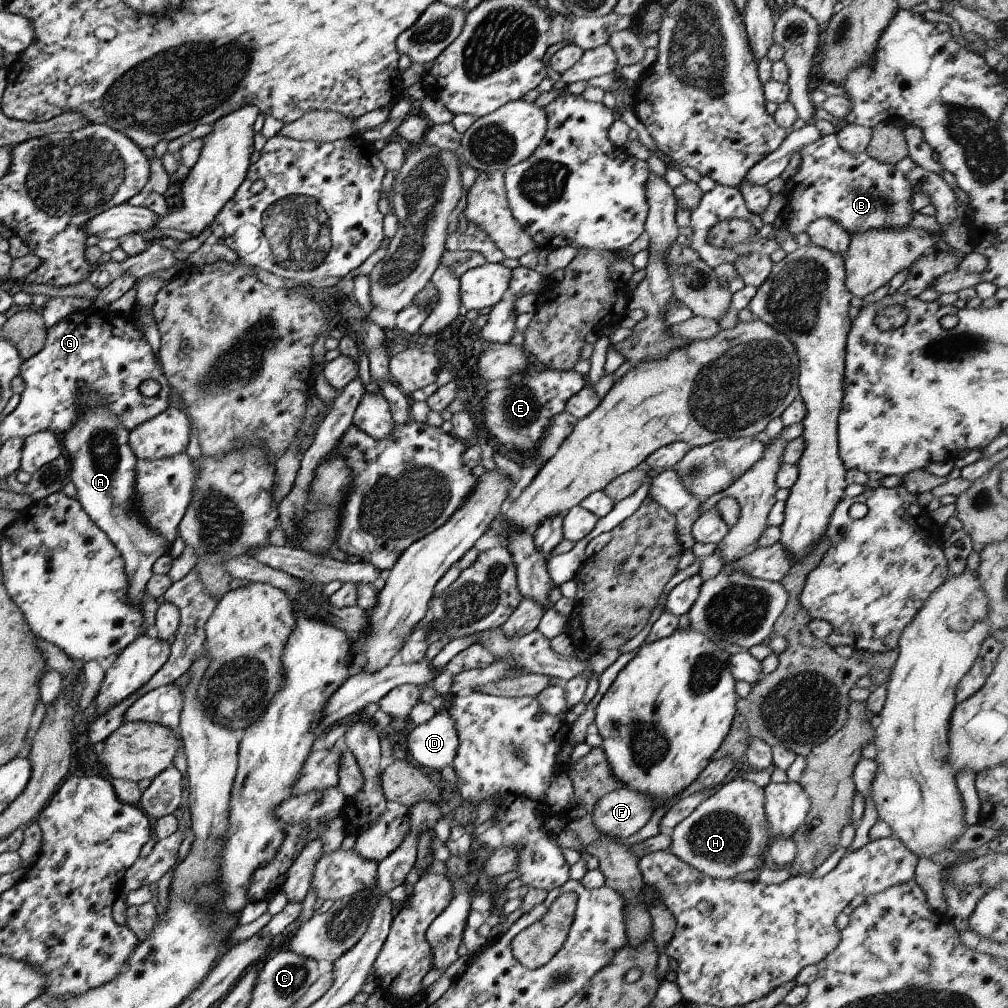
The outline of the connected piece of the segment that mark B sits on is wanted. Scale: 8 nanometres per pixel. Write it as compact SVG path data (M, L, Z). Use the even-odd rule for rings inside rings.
M834 134L825 135L799 151L799 167L789 178L786 189L791 209L785 223L791 236L805 233L807 225L819 217L833 219L849 236L872 228L900 229L909 225L913 194L904 174L892 164L873 160L866 152L858 155L845 152L836 140Z

